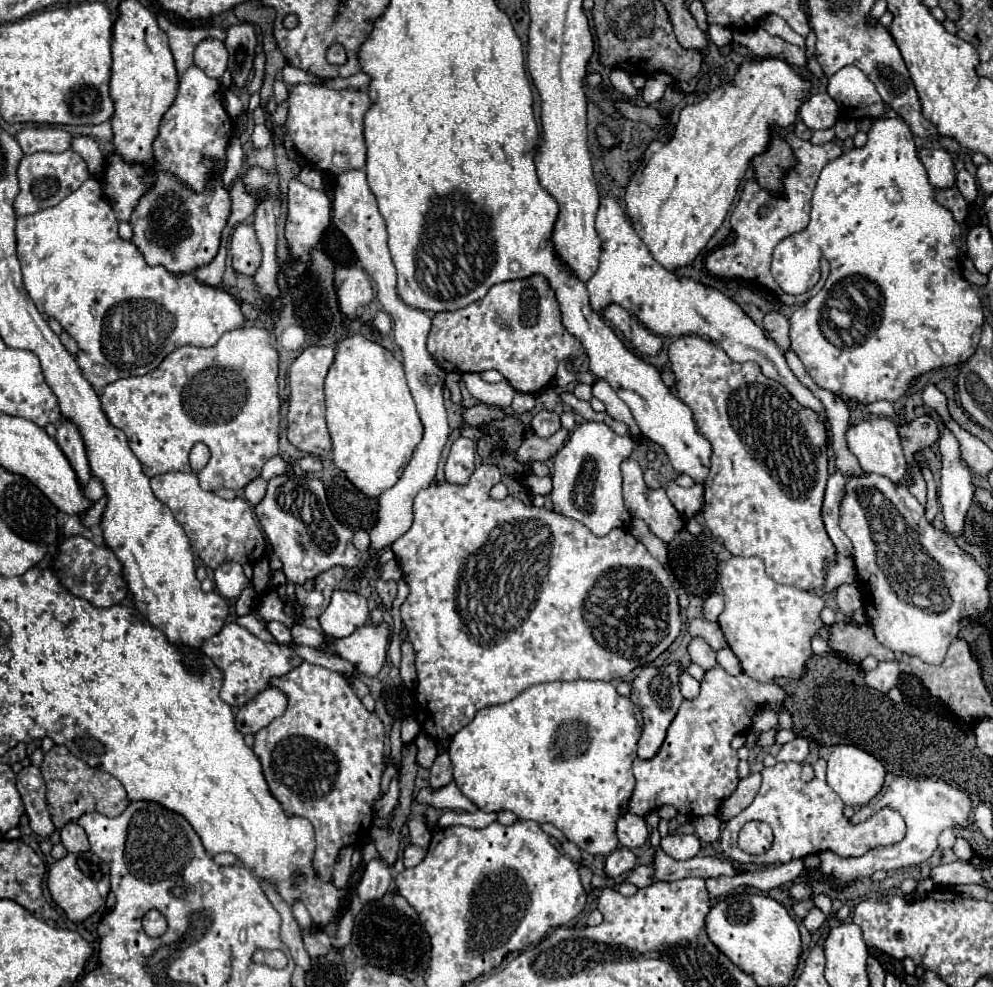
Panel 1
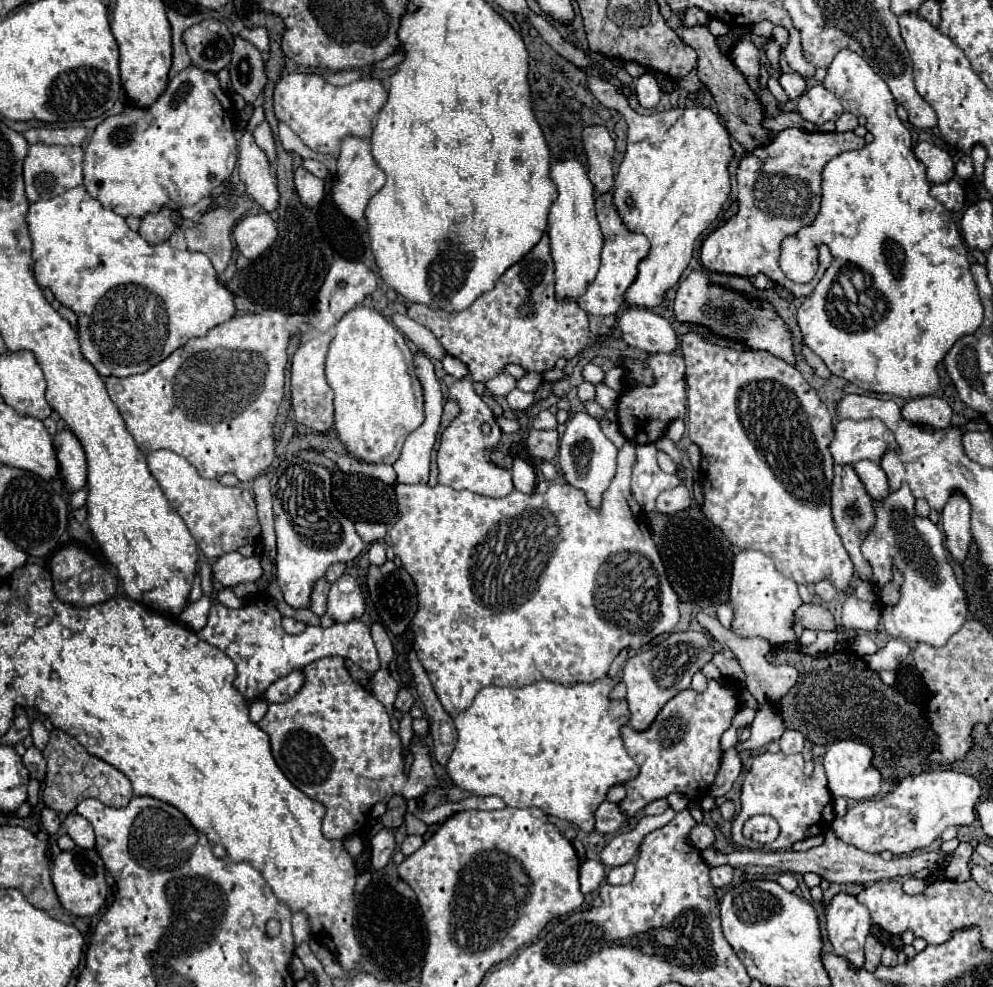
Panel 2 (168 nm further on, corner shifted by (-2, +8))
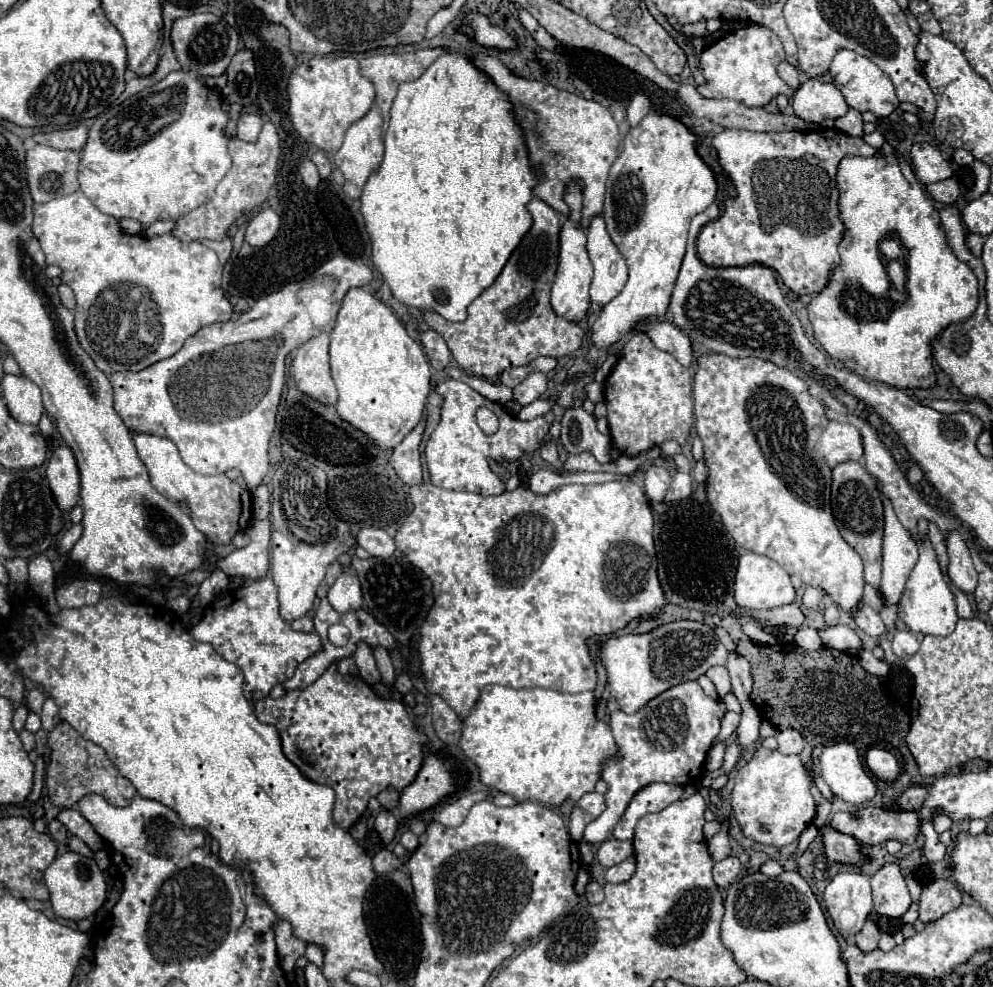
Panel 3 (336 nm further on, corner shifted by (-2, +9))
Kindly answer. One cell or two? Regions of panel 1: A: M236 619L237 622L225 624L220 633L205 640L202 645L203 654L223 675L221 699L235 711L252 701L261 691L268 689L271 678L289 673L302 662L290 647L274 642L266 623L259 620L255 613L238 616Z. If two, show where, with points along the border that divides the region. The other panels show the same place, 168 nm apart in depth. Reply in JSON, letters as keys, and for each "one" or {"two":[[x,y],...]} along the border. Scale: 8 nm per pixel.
{"A":{"two":[[235,622],[259,638],[273,642]]}}

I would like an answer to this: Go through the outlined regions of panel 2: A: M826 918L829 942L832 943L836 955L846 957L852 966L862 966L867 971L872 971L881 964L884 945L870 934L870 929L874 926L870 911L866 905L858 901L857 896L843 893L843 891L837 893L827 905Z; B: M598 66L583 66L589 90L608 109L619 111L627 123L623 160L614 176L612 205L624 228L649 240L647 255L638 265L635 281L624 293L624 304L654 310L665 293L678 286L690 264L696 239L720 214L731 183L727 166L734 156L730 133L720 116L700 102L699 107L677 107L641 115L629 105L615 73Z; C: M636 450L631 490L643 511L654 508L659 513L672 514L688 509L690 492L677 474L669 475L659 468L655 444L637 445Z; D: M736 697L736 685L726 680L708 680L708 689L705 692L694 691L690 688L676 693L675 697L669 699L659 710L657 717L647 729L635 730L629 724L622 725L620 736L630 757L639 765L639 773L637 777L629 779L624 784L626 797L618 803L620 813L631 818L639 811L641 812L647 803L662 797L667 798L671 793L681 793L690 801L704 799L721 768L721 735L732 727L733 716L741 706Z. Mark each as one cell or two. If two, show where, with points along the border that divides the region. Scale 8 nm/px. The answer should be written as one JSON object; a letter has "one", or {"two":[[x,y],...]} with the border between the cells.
{"A":{"two":[[869,933],[863,946],[864,958],[862,966]]},"B":"one","C":{"two":[[679,481],[672,488],[664,490],[656,498],[654,508]]},"D":"one"}

